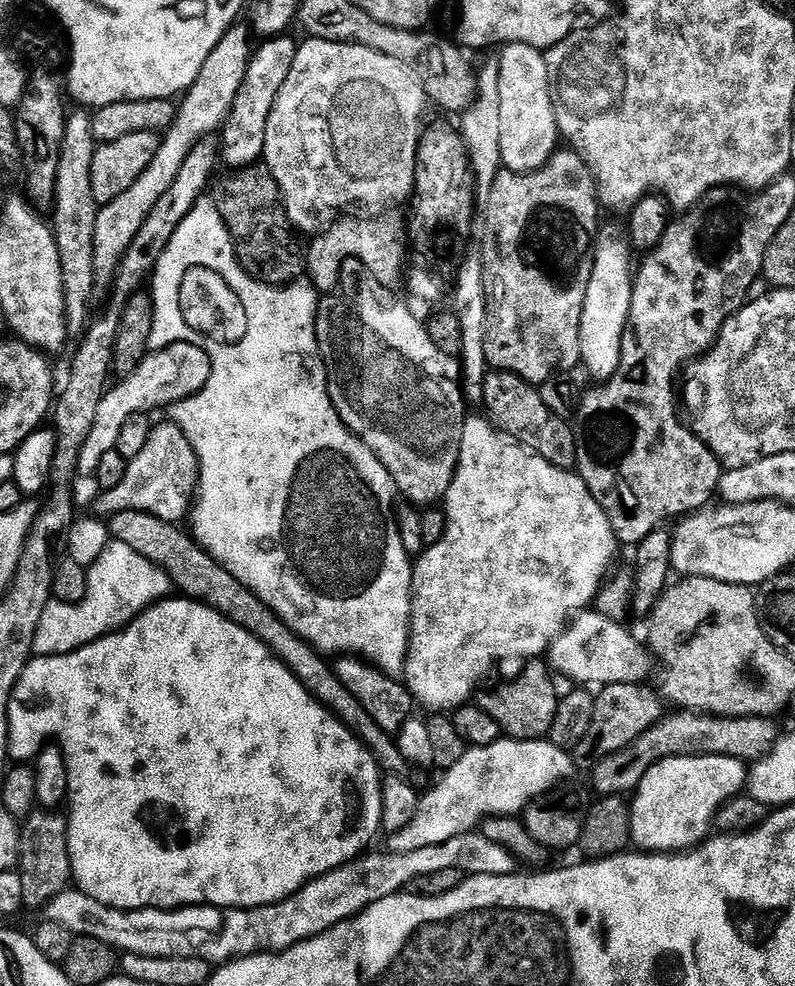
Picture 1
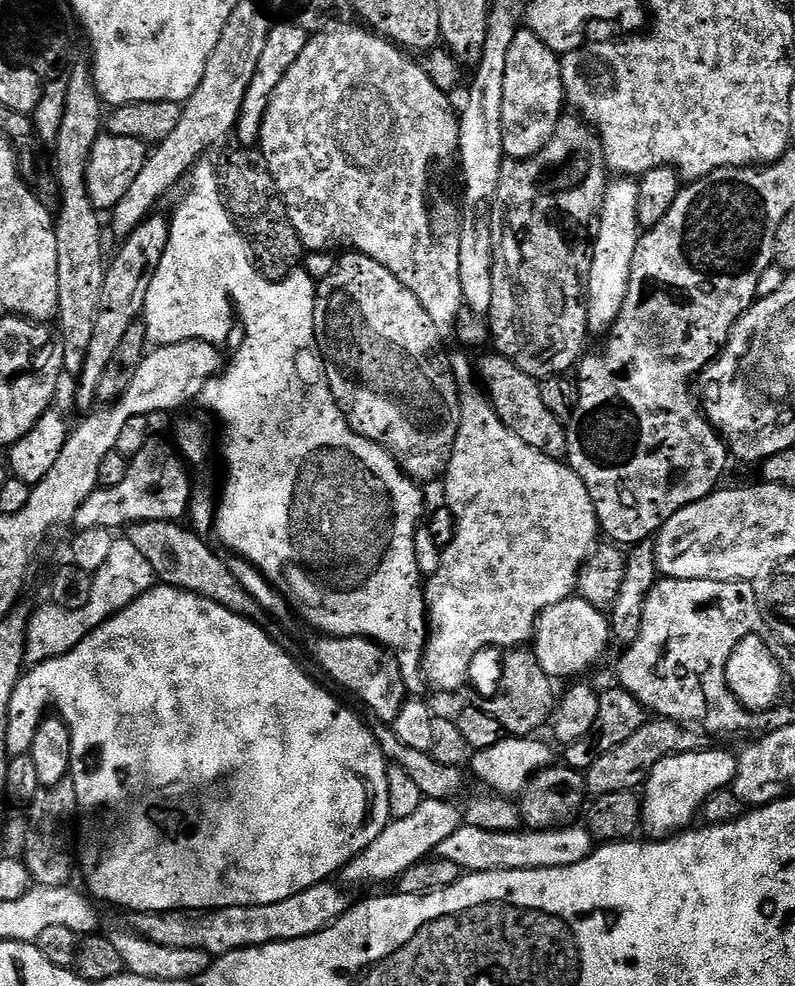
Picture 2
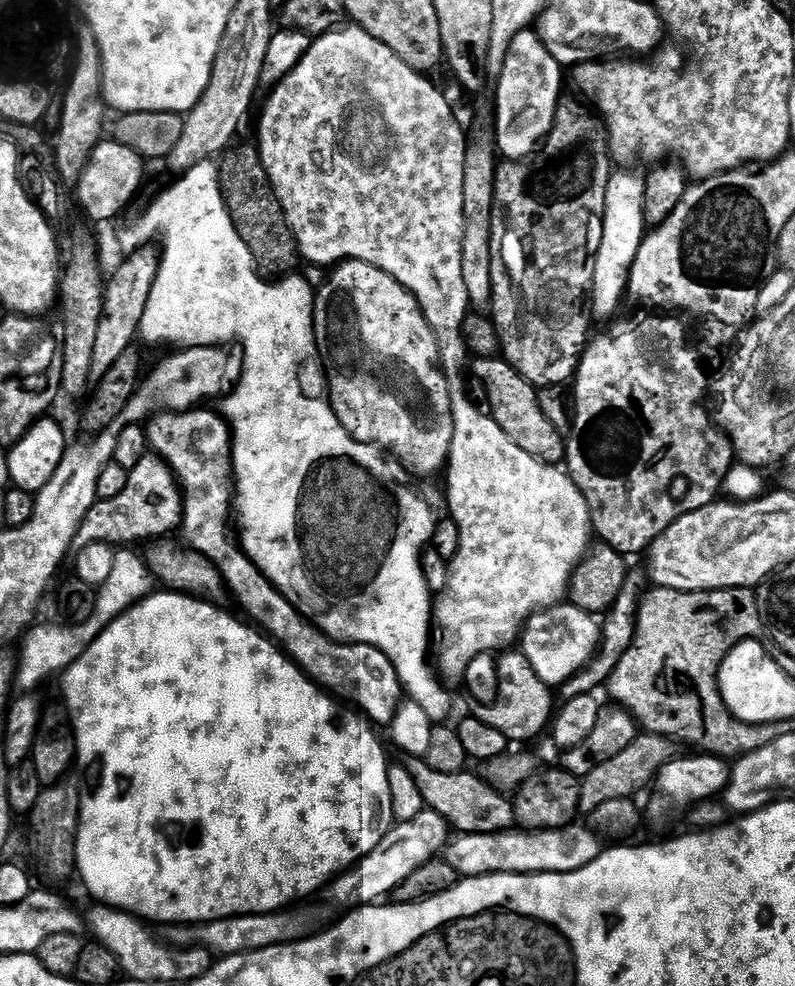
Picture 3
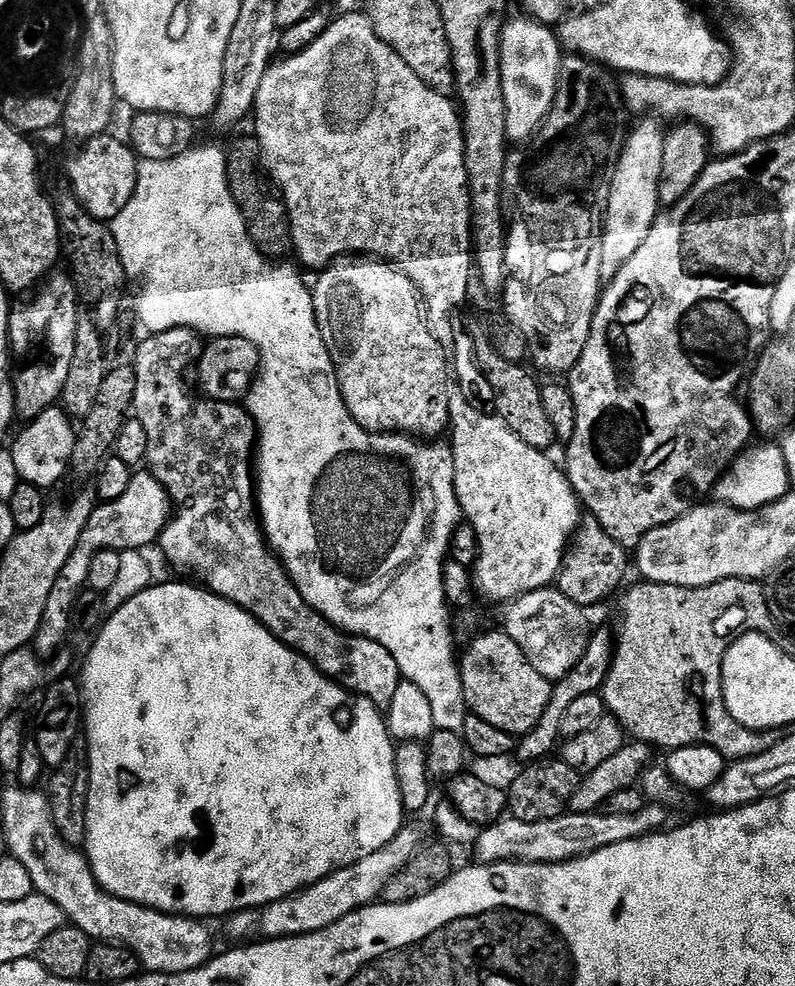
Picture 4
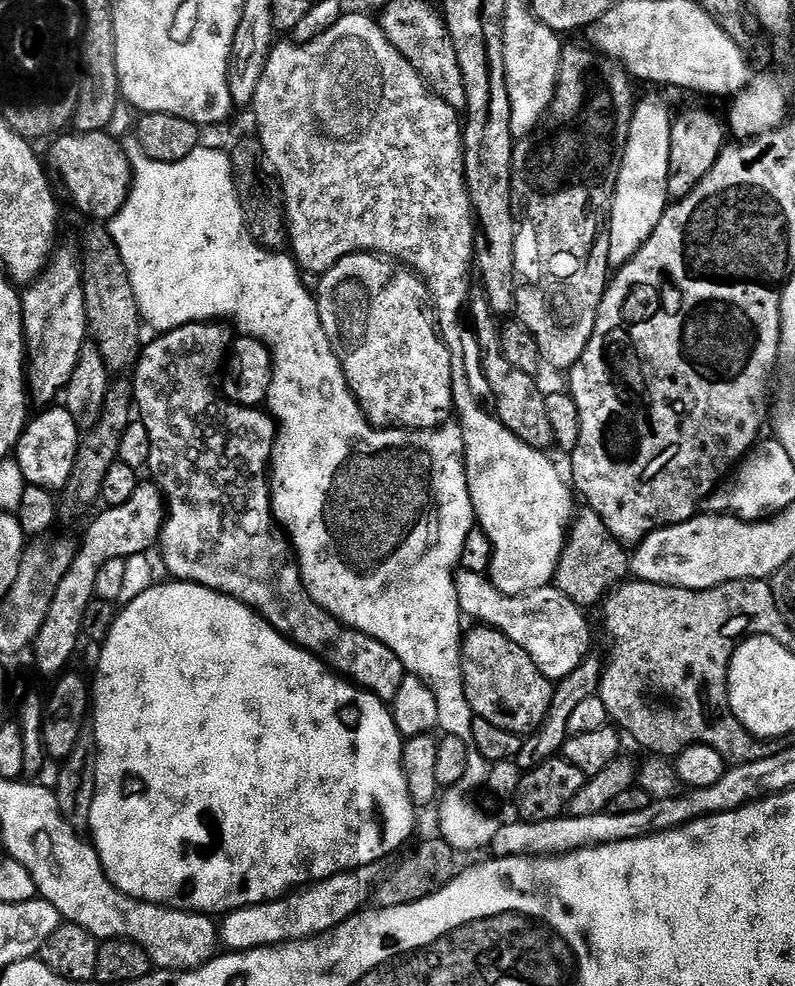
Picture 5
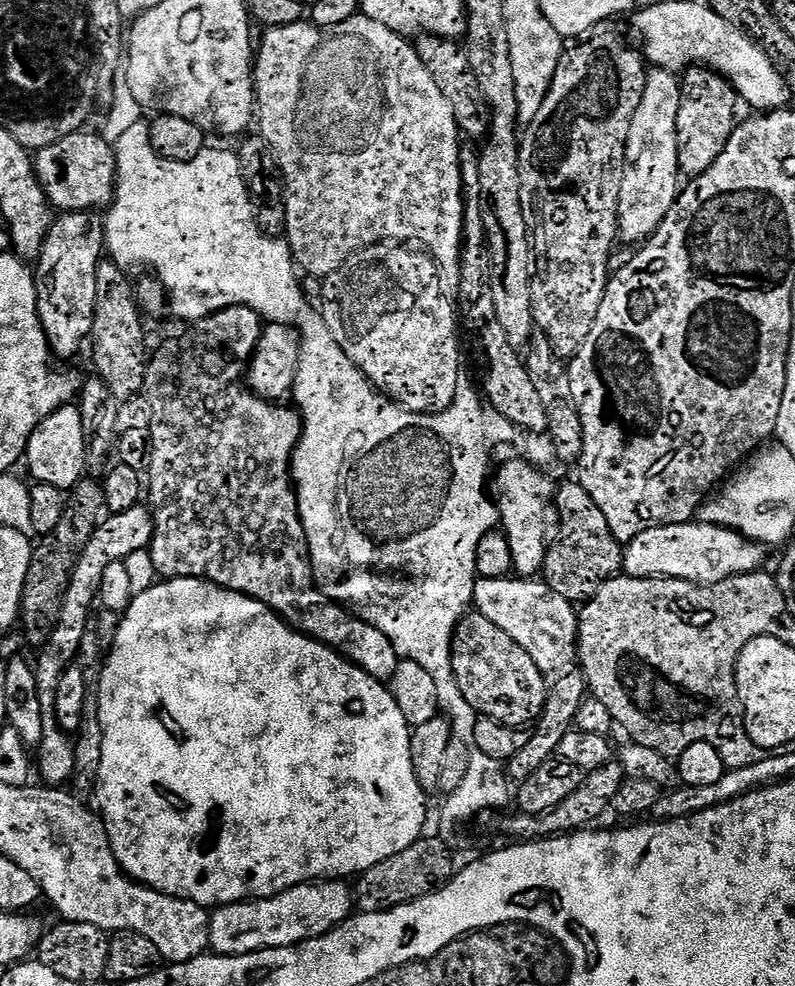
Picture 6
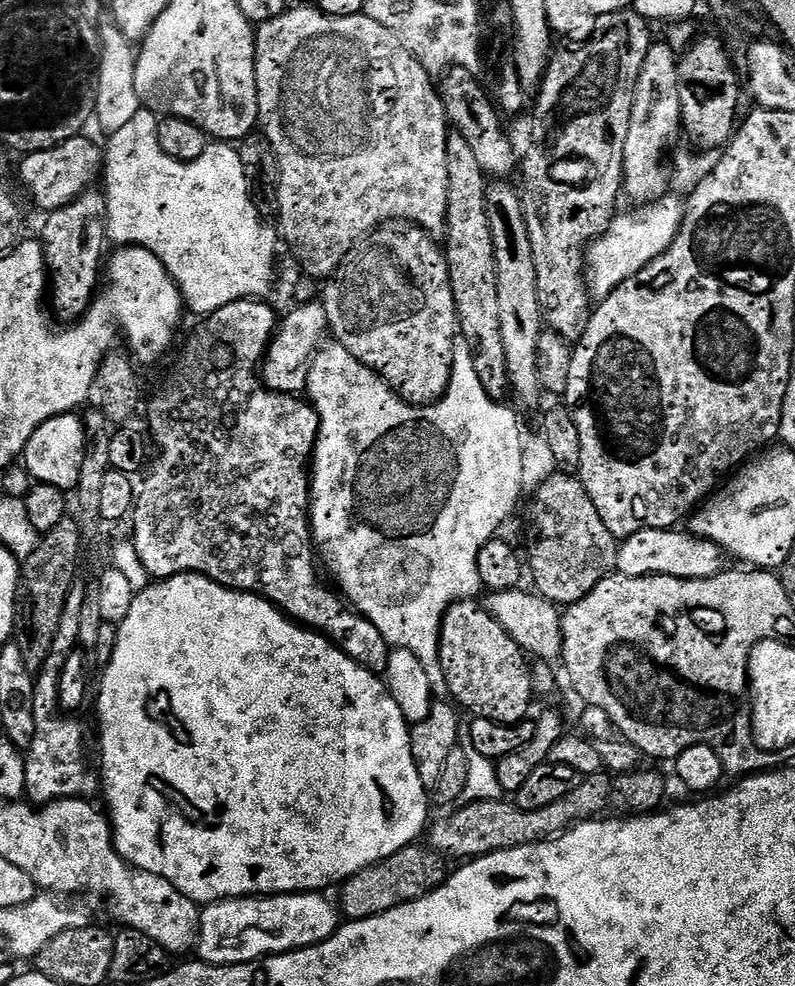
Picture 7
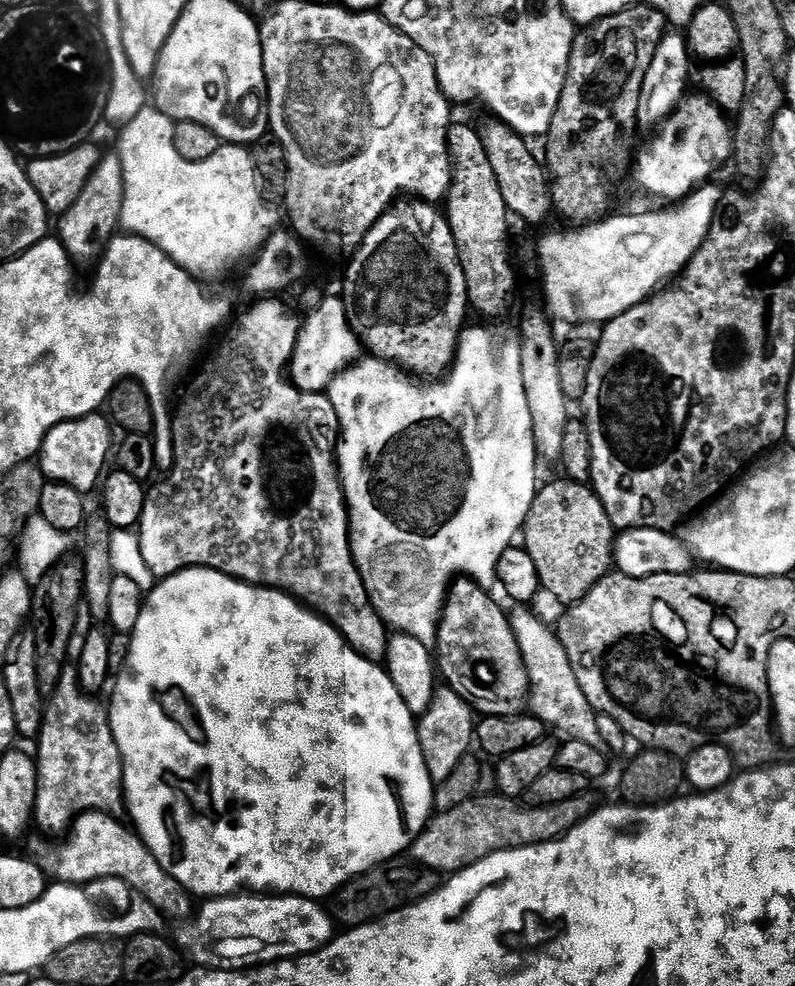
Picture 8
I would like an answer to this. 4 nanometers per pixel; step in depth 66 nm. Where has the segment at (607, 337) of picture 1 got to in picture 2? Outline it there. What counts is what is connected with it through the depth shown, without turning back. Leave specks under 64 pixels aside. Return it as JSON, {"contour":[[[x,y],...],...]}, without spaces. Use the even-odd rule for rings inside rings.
{"contour":[[[628,178],[619,182],[621,184],[613,183],[604,196],[604,209],[600,212],[600,233],[596,236],[596,251],[592,254],[592,269],[588,275],[588,330],[594,336],[607,335],[625,306],[630,270],[642,235],[638,216],[640,185]]]}

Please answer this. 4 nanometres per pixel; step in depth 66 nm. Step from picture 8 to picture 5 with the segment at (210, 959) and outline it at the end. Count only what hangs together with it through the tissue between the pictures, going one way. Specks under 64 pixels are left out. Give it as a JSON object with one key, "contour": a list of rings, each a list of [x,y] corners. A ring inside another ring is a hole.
{"contour":[[[355,871],[340,872],[329,880],[293,891],[281,899],[229,912],[218,924],[219,943],[223,947],[225,944],[228,952],[249,952],[252,948],[271,948],[277,944],[289,944],[292,940],[309,940],[312,936],[331,933],[365,907],[370,888],[364,885],[360,876],[363,875]]]}

